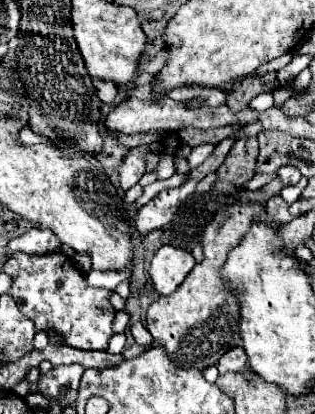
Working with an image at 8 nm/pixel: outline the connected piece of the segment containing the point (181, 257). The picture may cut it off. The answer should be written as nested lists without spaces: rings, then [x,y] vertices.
[[[163,245],[153,255],[153,261],[149,267],[153,289],[159,295],[171,295],[179,287],[179,283],[189,275],[191,267],[195,267],[195,259],[189,251]]]

